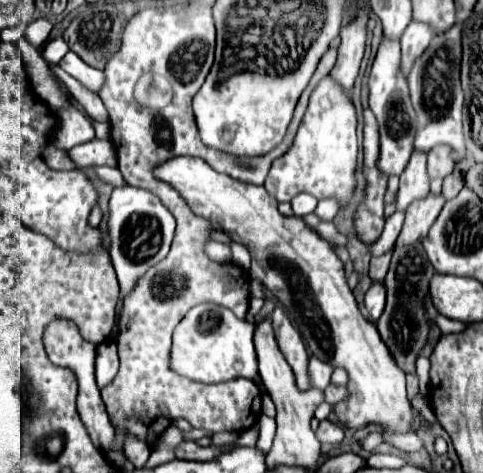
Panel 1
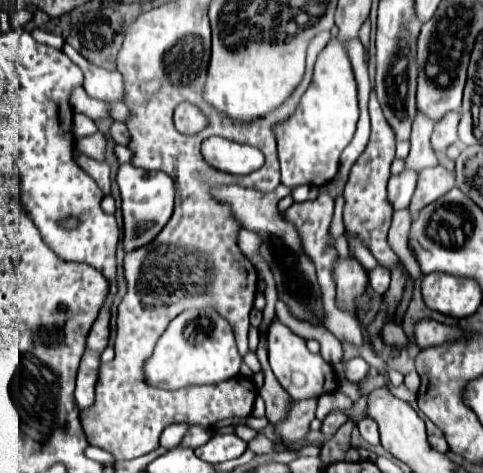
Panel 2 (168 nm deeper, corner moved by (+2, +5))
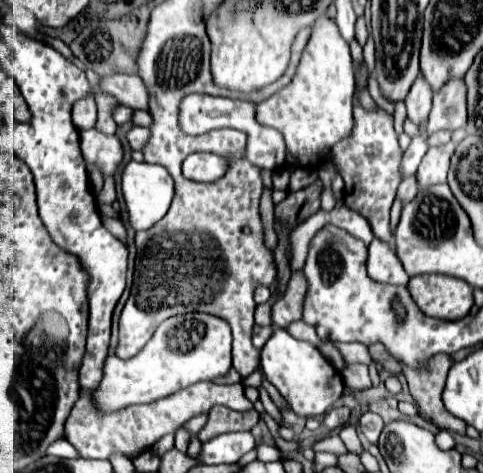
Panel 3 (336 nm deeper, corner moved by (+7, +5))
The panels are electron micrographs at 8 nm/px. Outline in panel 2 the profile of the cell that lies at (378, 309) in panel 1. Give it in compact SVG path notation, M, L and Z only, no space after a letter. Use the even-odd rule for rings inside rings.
M383 266L371 270L371 272L369 272L369 284L371 284L371 288L373 288L379 296L383 296L383 294L387 292L387 288L389 288L389 270L383 268Z

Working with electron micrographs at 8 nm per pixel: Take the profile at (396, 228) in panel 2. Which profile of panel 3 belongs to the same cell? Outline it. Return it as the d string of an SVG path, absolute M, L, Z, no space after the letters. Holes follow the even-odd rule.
M412 174L412 178L406 178L400 188L398 188L398 198L402 198L402 202L408 202L412 200L412 196L418 192L418 180L416 176Z

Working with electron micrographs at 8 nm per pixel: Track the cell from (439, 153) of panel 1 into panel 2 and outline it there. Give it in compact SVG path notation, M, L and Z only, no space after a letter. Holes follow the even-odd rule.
M457 112L447 114L441 122L435 124L435 130L433 130L433 136L431 136L431 146L433 146L435 152L447 150L457 140L457 124L459 124Z

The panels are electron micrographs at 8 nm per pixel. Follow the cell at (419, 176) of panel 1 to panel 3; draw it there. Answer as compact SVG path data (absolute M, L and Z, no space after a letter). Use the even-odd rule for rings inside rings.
M418 74L416 82L412 84L412 90L408 92L406 98L406 106L408 106L408 116L414 124L420 124L422 120L428 118L432 106L432 88L428 86L428 82L424 82L422 74Z

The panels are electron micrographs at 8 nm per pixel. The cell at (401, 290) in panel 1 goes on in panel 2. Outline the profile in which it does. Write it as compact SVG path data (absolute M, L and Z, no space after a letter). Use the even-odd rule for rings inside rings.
M435 166L435 168L423 170L419 174L417 188L415 188L415 194L413 194L411 204L409 204L411 216L417 218L417 214L425 206L429 206L429 202L435 202L445 192L449 192L453 186L455 186L455 176L451 172L447 172L443 166Z

